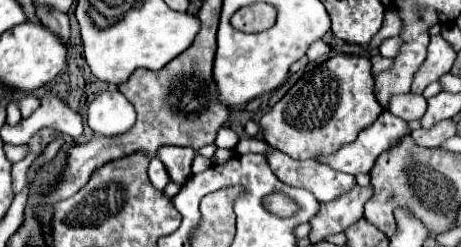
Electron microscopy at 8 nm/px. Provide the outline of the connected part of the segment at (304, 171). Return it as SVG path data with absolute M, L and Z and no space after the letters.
M269 149L267 161L279 181L291 187L303 187L311 191L319 201L333 201L355 185L353 175L335 171L329 165L323 165L313 159L295 161L277 149Z

